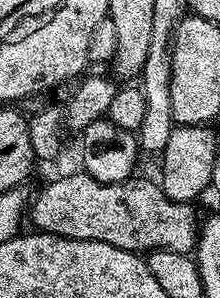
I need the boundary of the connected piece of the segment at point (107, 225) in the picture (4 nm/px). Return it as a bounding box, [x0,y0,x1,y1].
[29,169,200,255]

